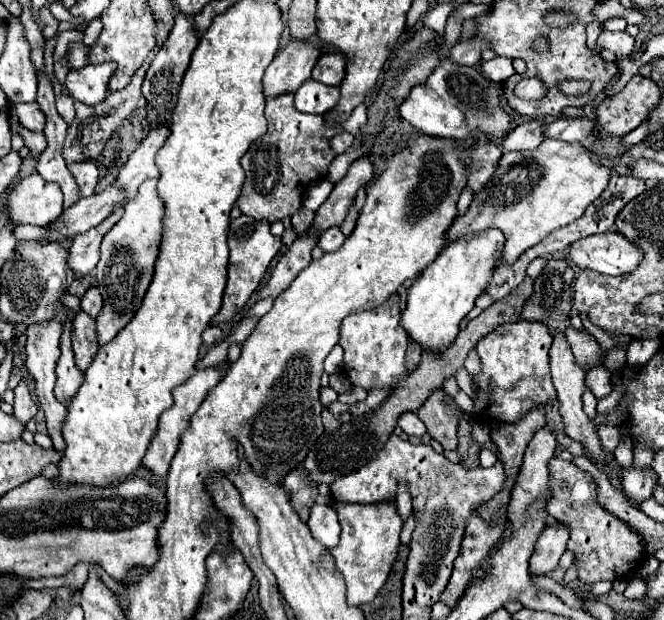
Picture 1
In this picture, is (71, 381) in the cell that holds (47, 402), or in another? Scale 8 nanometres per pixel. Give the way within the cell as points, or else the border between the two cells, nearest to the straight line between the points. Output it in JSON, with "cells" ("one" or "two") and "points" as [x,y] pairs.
{"cells":"two","points":[[63,319],[62,335],[59,341],[60,357],[55,369],[56,385],[54,394],[62,404],[65,404]]}

